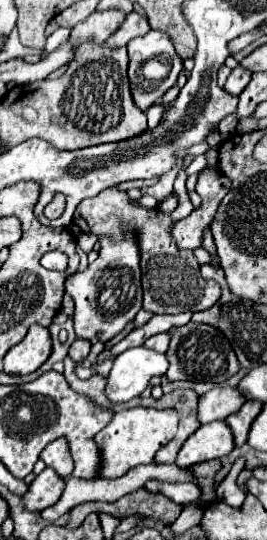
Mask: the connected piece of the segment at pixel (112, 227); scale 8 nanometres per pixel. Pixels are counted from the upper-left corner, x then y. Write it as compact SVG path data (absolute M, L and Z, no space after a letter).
M185 157L185 165L179 171L179 175L174 182L174 192L179 198L179 204L171 215L163 215L155 210L141 209L133 207L131 199L117 189L105 189L101 195L95 195L91 199L83 199L73 215L73 223L85 231L85 233L95 233L95 235L107 235L109 239L125 239L127 231L133 231L137 243L139 243L139 253L141 253L141 285L143 285L143 309L151 313L183 313L183 311L203 311L209 309L213 303L219 301L221 289L215 281L207 281L199 275L199 263L195 261L193 253L181 253L171 235L169 235L169 225L175 219L181 219L189 215L194 206L185 191L185 167L193 161L193 157Z

